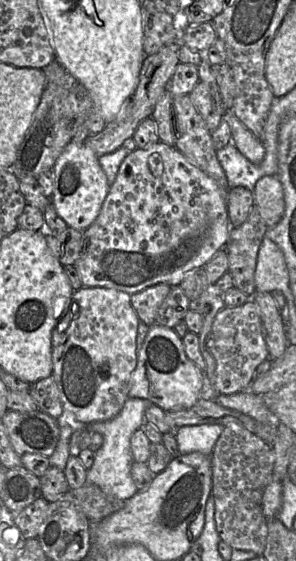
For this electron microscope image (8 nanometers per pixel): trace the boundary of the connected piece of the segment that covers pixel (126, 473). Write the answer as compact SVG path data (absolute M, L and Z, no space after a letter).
M138 397L128 398L115 417L86 425L87 430L99 432L103 436L103 444L94 452L93 464L87 470L86 483L97 485L108 496L124 502L138 492L131 476L131 467L134 460L130 441L133 433L143 424L145 409L151 403L147 399Z

